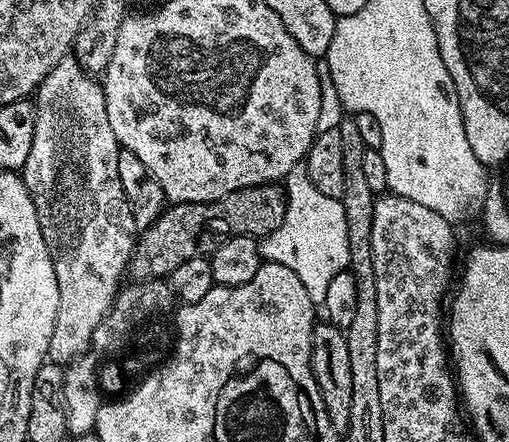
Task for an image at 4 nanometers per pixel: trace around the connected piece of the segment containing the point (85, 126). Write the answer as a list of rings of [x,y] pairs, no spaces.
[[[76,58],[62,59],[49,70],[34,92],[34,138],[22,169],[22,179],[34,202],[38,226],[52,259],[54,278],[58,278],[58,314],[47,359],[61,366],[72,365],[89,355],[94,332],[112,311],[122,288],[120,279],[129,271],[138,239],[132,207],[118,178],[118,154],[122,149],[110,126],[110,114],[106,114],[103,83],[94,77]]]

